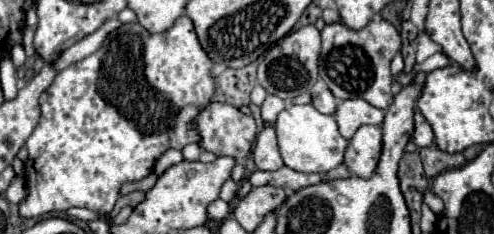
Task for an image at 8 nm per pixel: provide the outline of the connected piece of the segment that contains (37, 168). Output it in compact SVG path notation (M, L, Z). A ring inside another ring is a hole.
M181 16L173 28L169 28L167 32L163 34L151 34L147 32L141 24L123 24L119 30L111 32L111 36L107 36L107 40L103 42L103 46L79 60L73 64L73 68L65 68L63 72L59 72L53 80L53 84L41 94L39 98L39 104L41 104L41 120L37 124L37 128L33 130L33 134L27 138L27 152L29 152L29 160L25 162L25 180L27 180L27 198L19 204L19 214L23 218L37 218L37 216L45 216L49 212L65 212L73 206L79 206L79 208L89 208L89 210L95 210L99 214L109 214L119 198L119 190L125 182L139 182L143 180L145 176L151 174L155 162L159 160L159 156L163 152L167 152L169 148L175 148L175 150L183 150L183 146L195 142L199 144L201 136L195 128L195 120L199 116L199 112L203 112L203 108L211 102L213 94L215 94L215 80L211 78L211 68L213 68L213 62L211 58L207 56L207 52L201 48L199 40L197 40L197 34L195 34L195 26L191 22L189 16Z

